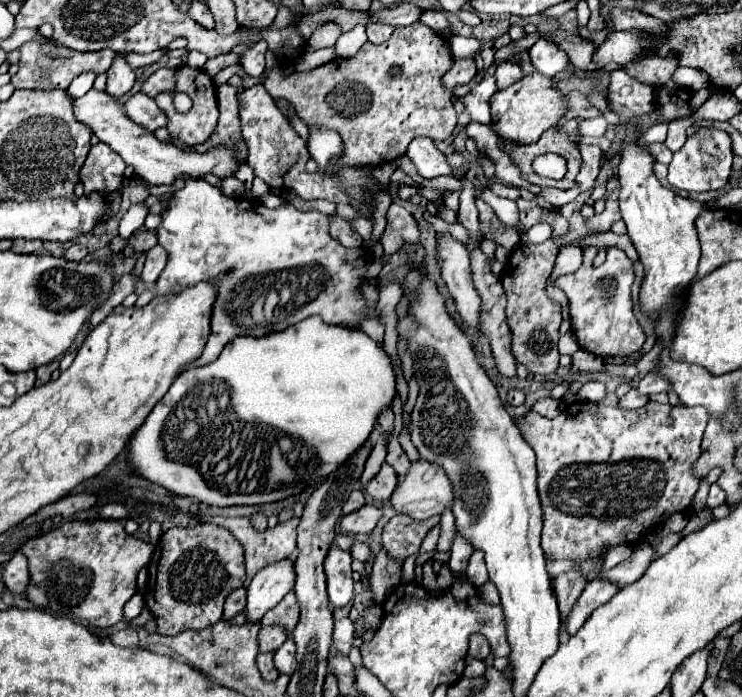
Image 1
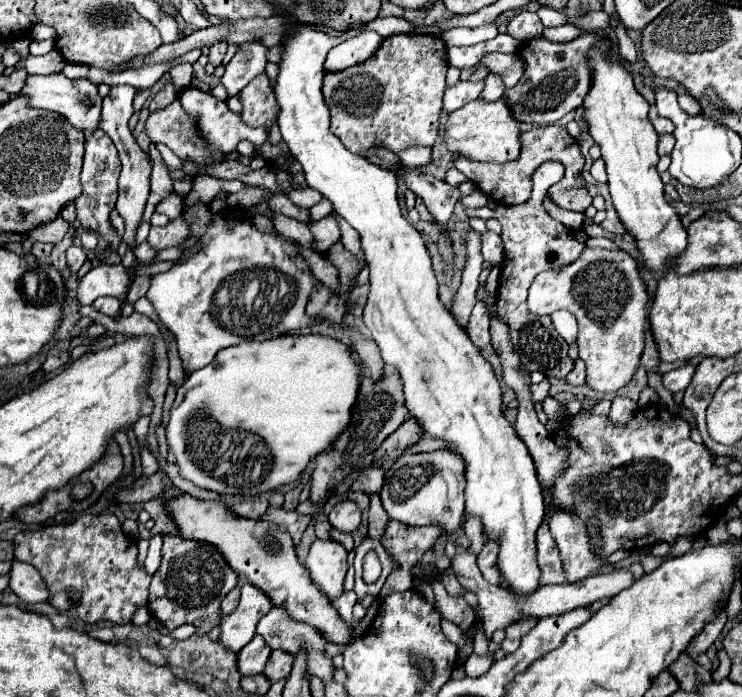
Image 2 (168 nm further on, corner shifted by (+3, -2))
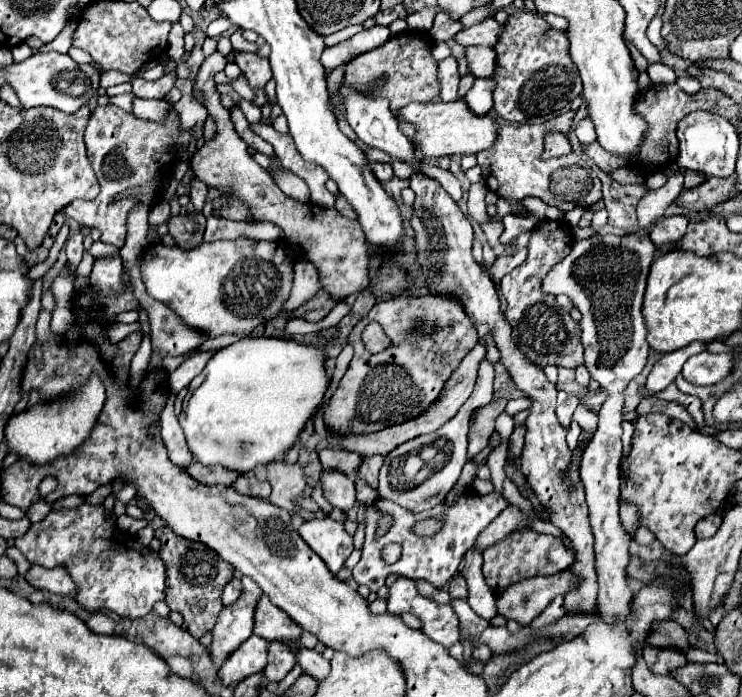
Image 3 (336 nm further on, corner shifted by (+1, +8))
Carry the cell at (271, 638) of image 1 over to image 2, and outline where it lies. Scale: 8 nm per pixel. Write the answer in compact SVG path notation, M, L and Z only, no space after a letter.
M254 636L254 638L238 652L238 672L240 672L242 676L262 674L268 656L270 656L268 644L266 644L260 636Z

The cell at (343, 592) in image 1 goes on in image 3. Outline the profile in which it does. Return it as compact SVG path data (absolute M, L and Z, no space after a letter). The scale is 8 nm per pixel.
M332 518L308 520L298 528L298 532L304 542L326 562L328 570L334 576L354 550L352 536L346 534L342 522L336 522Z

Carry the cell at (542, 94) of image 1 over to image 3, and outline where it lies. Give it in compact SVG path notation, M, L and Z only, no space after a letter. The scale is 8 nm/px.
M464 100L456 102L428 102L428 104L418 104L412 102L404 110L400 110L400 118L406 122L412 122L418 130L418 136L414 140L414 146L422 150L424 156L436 158L436 156L462 156L462 154L478 154L480 150L488 150L494 146L498 138L498 120L492 112L488 114L472 114L468 110L468 104Z

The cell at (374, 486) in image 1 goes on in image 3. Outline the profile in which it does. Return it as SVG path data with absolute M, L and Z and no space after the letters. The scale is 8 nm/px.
M324 448L318 456L324 468L332 468L348 476L356 476L356 470L360 468L360 462L362 462L360 454L348 452L344 448Z

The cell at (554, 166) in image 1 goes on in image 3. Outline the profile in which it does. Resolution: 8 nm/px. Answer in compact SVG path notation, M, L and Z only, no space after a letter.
M542 220L530 230L528 242L528 256L526 260L516 266L510 274L506 274L500 282L500 290L506 298L506 318L512 326L512 340L536 366L564 366L576 368L582 360L582 342L580 342L580 326L566 314L554 300L554 296L544 296L540 292L540 282L546 272L558 264L564 256L568 256L574 244L572 226L566 220Z

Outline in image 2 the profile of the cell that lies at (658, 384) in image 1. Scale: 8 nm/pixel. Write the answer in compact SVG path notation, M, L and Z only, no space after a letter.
M688 364L688 366L684 366L684 368L678 368L678 370L672 370L672 372L668 372L668 374L664 374L664 378L662 378L662 382L664 382L664 386L670 390L670 392L678 392L678 390L686 390L688 388L688 384L692 382L692 378L694 378L694 372L696 372L696 366L692 364Z

